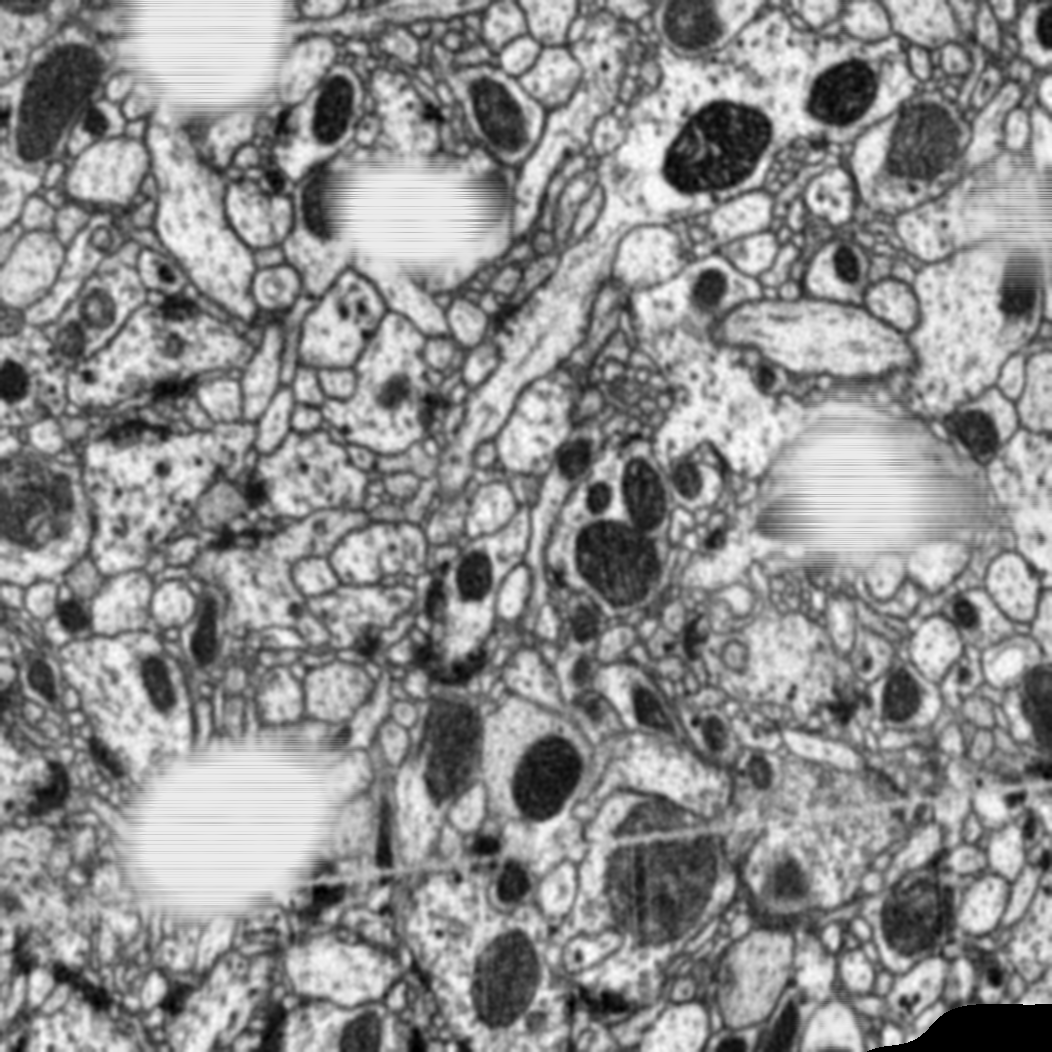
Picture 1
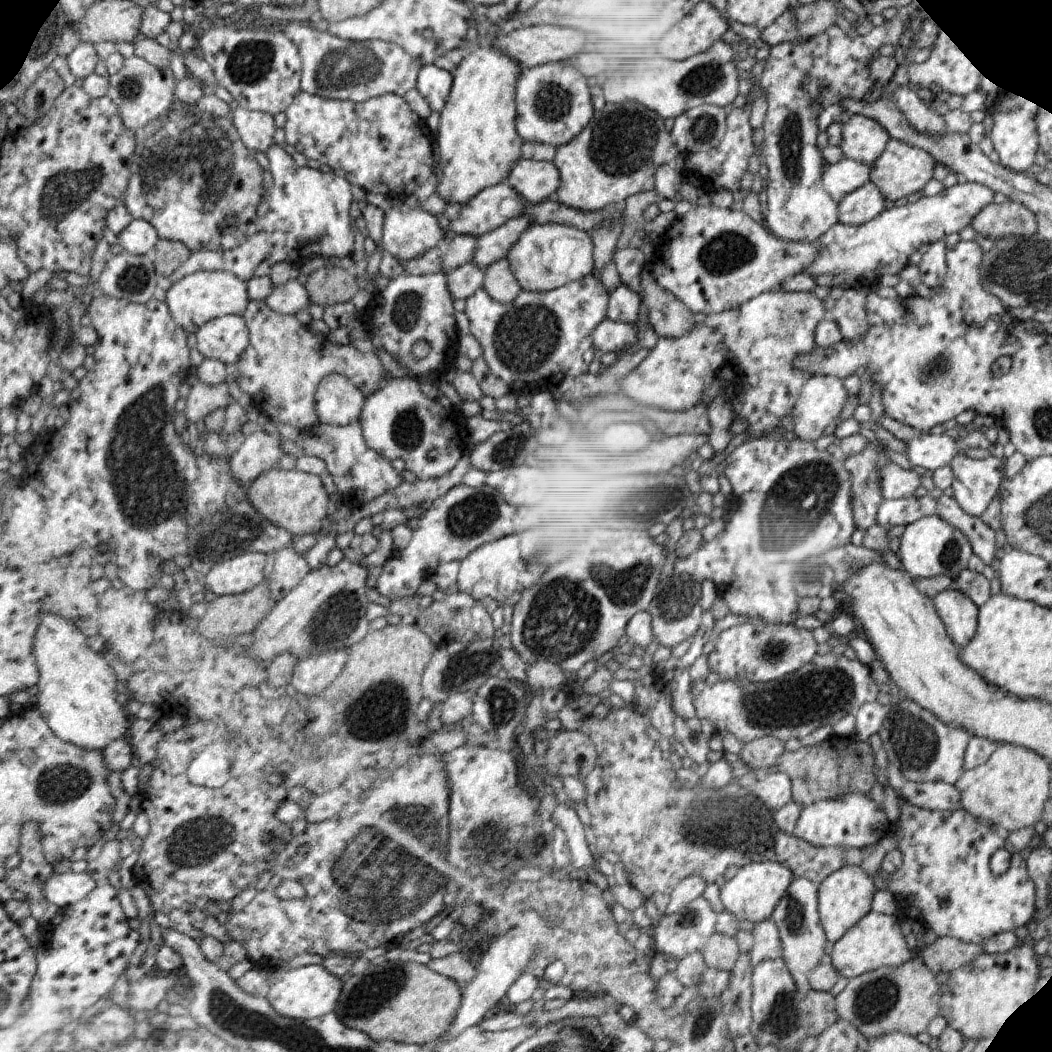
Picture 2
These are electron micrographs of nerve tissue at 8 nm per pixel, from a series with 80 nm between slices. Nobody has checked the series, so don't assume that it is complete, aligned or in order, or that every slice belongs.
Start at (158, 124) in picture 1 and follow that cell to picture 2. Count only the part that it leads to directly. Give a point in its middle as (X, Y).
(478, 143)

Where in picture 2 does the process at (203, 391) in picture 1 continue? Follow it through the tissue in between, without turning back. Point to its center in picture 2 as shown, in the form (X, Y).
(407, 231)

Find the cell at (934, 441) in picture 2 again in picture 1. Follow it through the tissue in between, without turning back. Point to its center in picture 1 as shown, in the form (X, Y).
(751, 213)

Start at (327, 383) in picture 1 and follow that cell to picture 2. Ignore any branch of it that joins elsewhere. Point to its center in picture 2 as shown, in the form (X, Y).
(500, 284)

